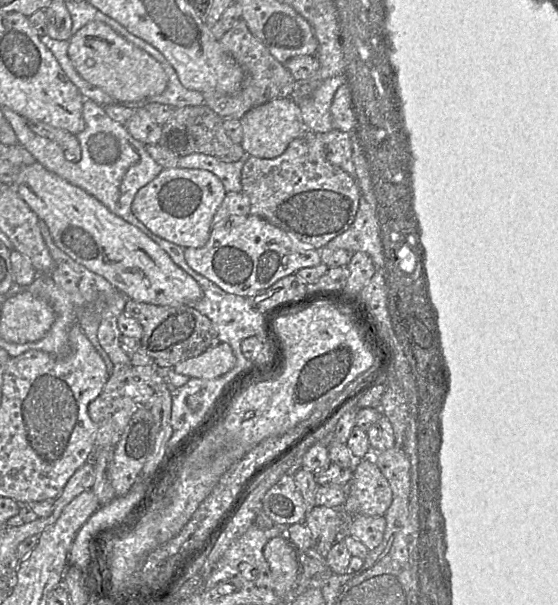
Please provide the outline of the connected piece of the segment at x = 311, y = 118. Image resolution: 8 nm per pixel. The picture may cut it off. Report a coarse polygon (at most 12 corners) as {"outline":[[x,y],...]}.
{"outline":[[325,80],[299,103],[305,129],[323,134],[333,129],[331,104],[345,83]]}

